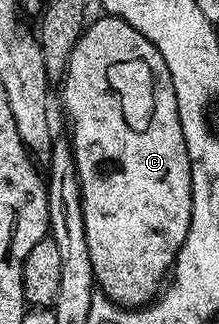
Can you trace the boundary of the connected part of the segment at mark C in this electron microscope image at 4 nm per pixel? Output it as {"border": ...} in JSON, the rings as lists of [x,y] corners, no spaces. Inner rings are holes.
{"border":[[[101,16],[98,22],[90,21],[86,25],[81,39],[75,44],[69,57],[69,68],[65,71],[59,89],[61,102],[65,105],[65,114],[73,125],[73,138],[71,137],[73,159],[77,165],[77,179],[81,185],[83,228],[87,232],[87,252],[91,252],[91,268],[96,285],[100,293],[110,298],[117,306],[126,308],[148,306],[162,293],[163,283],[174,269],[177,253],[181,251],[181,245],[187,240],[187,232],[191,228],[191,164],[187,160],[187,144],[183,144],[183,128],[179,124],[179,108],[175,104],[175,88],[171,84],[171,72],[167,72],[163,56],[159,56],[155,44],[151,44],[147,36],[131,28],[131,24],[127,24],[122,18]]]}

